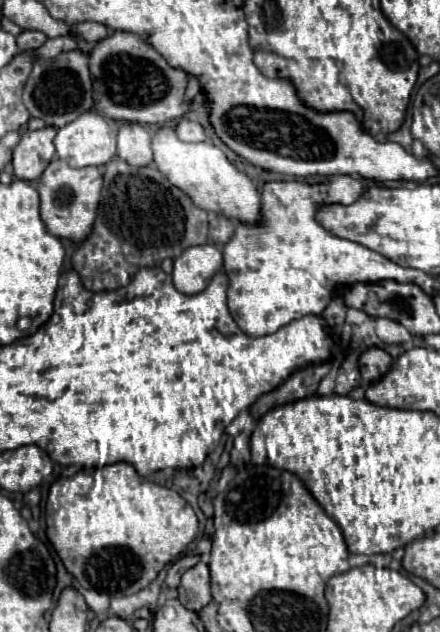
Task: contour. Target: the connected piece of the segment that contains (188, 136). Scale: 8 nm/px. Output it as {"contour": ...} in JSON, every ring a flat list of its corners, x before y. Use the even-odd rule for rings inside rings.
{"contour":[[186,118,178,120,174,130,178,132,178,138,186,140,186,142,204,142,204,140,208,140,206,134,204,134,204,128,198,122,190,122]]}

